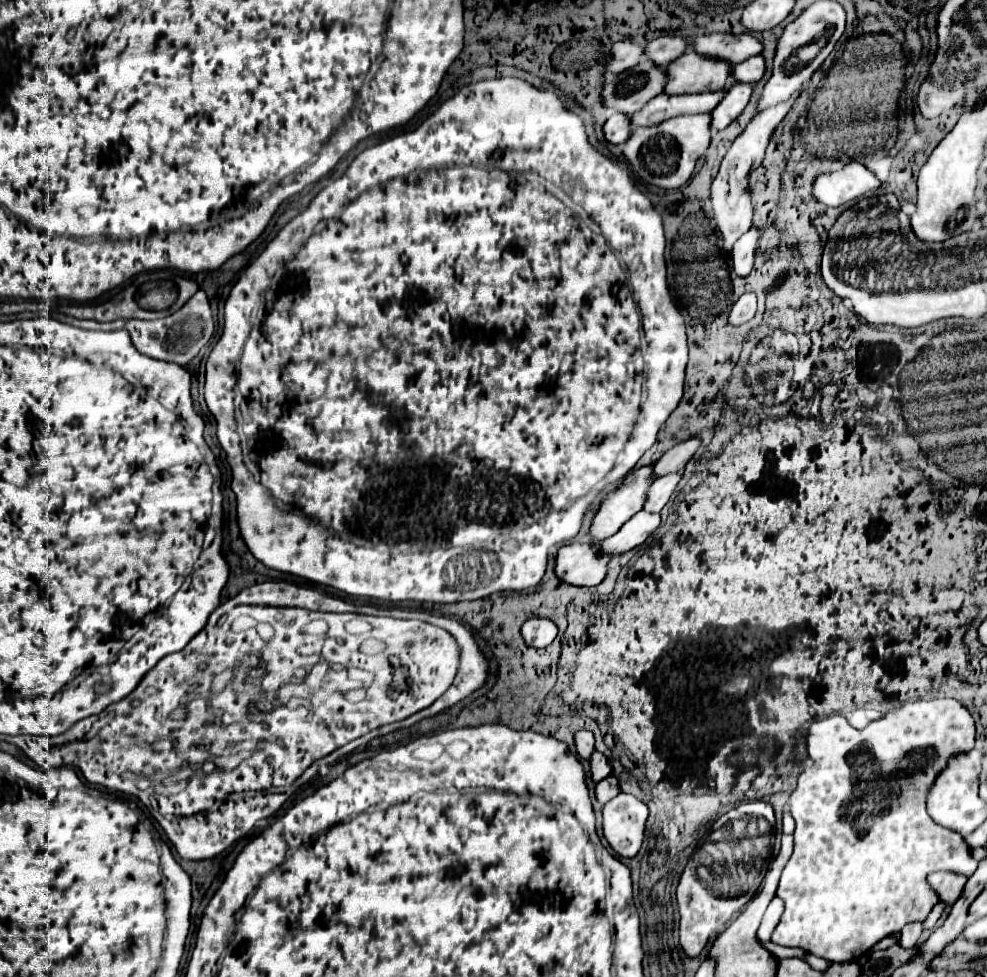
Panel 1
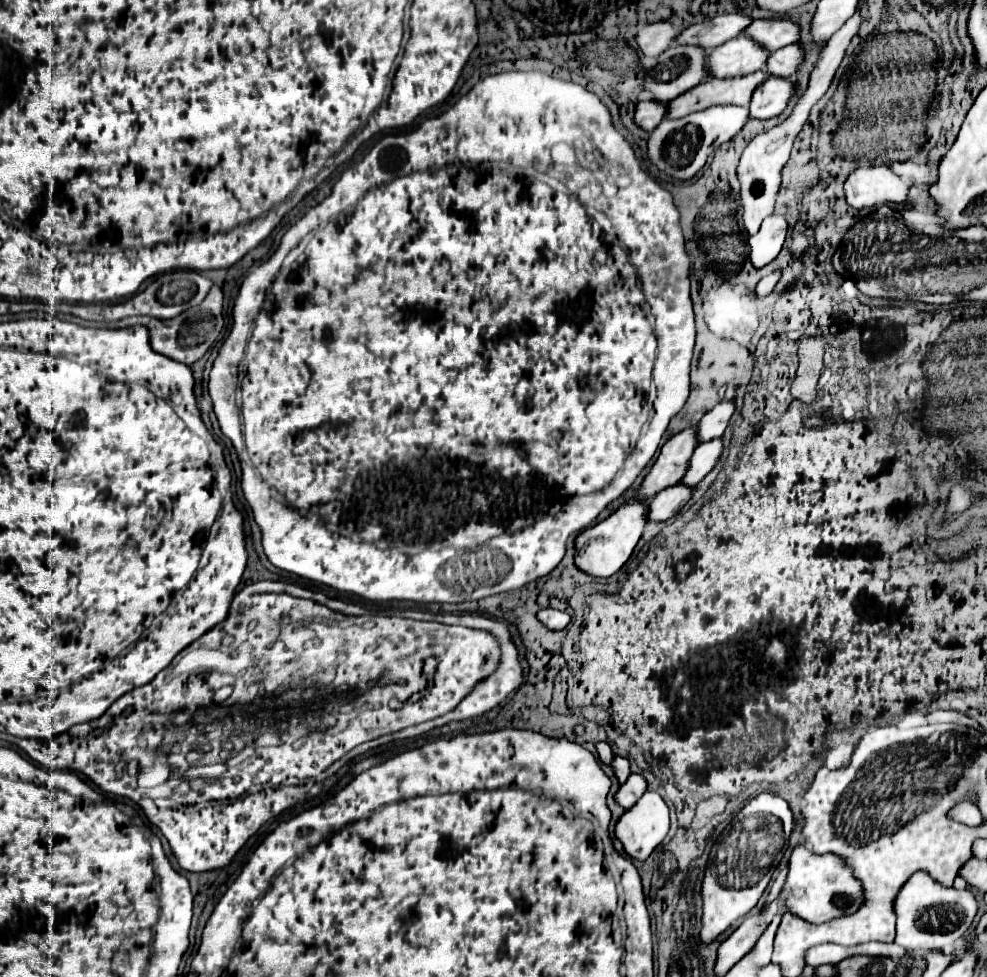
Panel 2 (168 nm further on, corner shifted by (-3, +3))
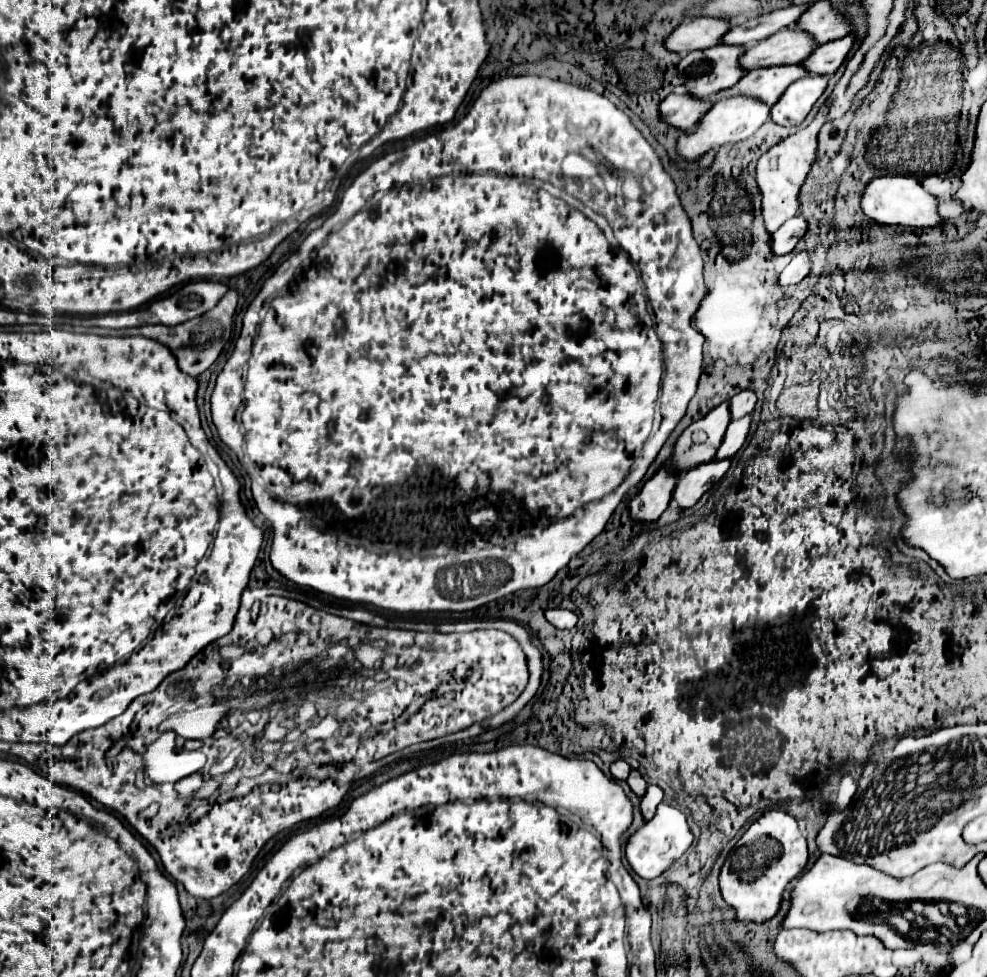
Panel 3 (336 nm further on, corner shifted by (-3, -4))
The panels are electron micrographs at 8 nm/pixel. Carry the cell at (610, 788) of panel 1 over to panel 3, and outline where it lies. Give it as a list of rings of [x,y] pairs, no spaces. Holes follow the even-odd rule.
[[[649,785],[649,787],[647,787],[647,795],[641,799],[641,811],[643,811],[643,817],[645,817],[645,819],[655,817],[657,805],[659,805],[661,801],[663,801],[663,789],[657,787],[657,785]]]

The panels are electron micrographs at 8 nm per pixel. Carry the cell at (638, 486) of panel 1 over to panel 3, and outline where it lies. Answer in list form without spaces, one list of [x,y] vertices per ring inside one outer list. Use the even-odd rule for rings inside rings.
[[[723,401],[721,405],[711,409],[703,419],[689,425],[681,433],[671,457],[671,465],[675,465],[675,471],[683,475],[687,469],[703,461],[711,461],[725,437],[729,423],[729,401]]]

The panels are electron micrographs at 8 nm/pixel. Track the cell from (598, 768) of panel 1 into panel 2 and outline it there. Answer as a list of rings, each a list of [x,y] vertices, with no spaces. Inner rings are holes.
[[[615,756],[611,760],[611,770],[613,770],[615,778],[619,780],[619,784],[623,784],[627,780],[627,776],[629,776],[629,760],[623,758],[623,756]]]

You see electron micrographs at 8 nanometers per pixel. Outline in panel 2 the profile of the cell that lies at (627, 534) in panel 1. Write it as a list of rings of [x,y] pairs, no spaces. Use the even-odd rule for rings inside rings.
[[[677,484],[663,490],[659,496],[655,496],[649,502],[647,522],[665,522],[665,520],[673,518],[685,506],[689,496],[691,496],[691,488],[677,486]]]

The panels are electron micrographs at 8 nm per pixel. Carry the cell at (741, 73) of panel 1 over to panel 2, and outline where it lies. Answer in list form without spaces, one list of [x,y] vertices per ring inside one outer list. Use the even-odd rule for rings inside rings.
[[[797,44],[785,46],[769,54],[767,58],[767,74],[771,76],[791,76],[801,64],[801,48]]]

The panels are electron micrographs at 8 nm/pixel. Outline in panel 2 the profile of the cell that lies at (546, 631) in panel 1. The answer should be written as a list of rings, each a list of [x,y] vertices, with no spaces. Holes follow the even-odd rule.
[[[545,608],[545,610],[539,610],[539,612],[537,612],[537,620],[539,620],[545,628],[557,632],[557,630],[563,630],[563,628],[569,624],[571,616],[569,616],[567,612],[559,612],[559,610],[553,610],[553,608]]]

